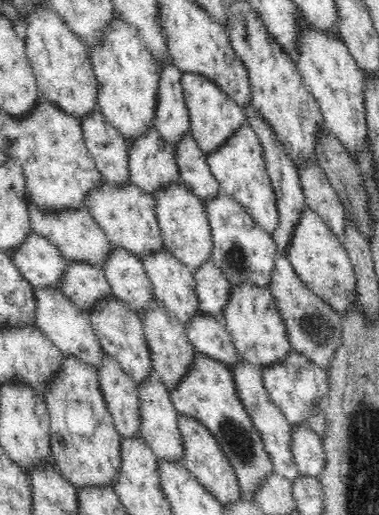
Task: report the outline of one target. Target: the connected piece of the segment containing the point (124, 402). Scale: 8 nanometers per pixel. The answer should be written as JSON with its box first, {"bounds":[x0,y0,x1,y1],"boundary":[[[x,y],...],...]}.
{"bounds":[96,354,141,438],"boundary":[[[108,354],[103,356],[96,370],[115,428],[127,438],[141,438],[138,384]]]}

